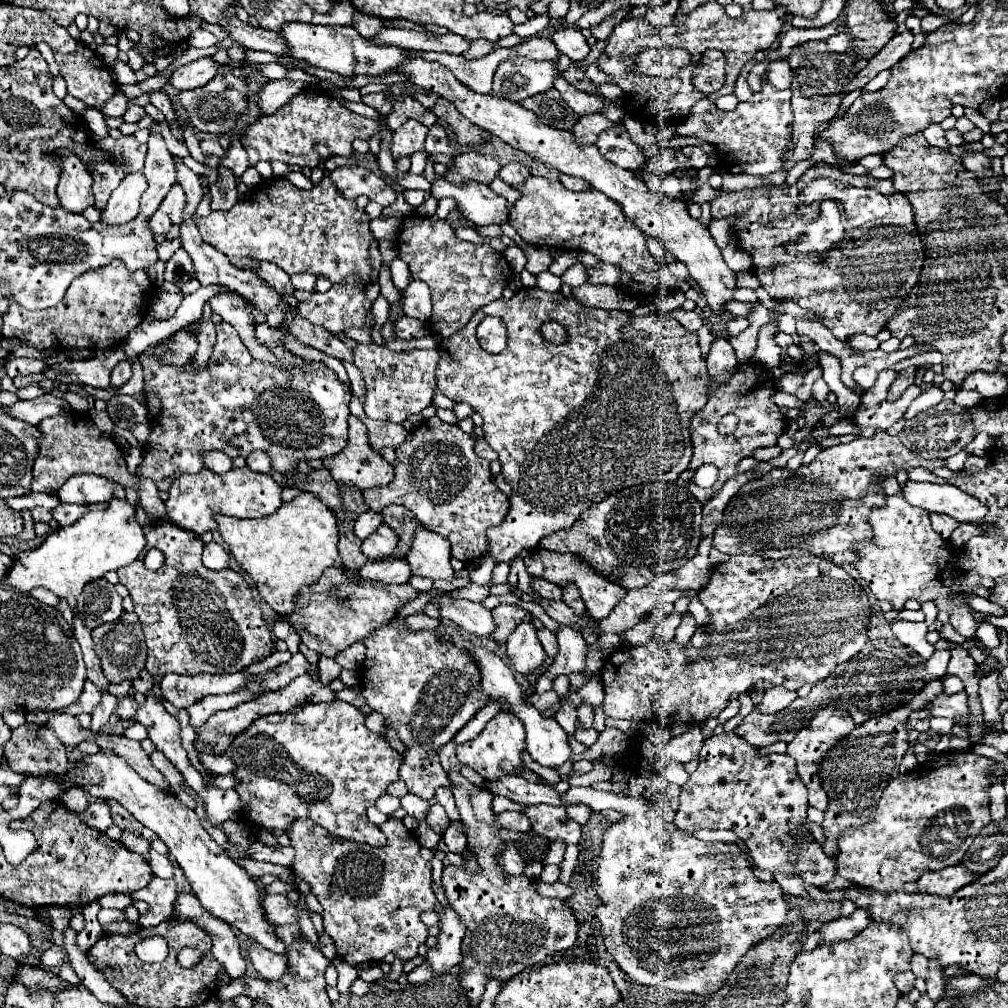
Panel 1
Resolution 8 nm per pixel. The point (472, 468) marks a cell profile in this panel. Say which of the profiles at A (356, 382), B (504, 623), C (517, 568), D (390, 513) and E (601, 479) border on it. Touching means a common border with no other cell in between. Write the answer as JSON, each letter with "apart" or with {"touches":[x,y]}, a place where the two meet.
{"A":"apart","B":"apart","C":"apart","D":{"touches":[404,508]},"E":{"touches":[496,525]}}

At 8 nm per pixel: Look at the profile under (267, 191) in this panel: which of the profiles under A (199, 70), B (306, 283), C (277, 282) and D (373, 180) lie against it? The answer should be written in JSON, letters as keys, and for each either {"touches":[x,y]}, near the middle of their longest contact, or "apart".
{"A":"apart","B":{"touches":[304,272]},"C":{"touches":[276,264]},"D":{"touches":[338,192]}}

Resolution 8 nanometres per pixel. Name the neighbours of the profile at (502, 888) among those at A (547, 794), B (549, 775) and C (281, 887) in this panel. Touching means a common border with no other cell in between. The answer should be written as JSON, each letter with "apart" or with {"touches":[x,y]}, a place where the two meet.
{"A":{"touches":[488,790]},"B":"apart","C":"apart"}

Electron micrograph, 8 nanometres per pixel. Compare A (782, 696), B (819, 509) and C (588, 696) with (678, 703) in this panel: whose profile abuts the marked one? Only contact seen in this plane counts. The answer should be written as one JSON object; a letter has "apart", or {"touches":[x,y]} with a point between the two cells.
{"A":{"touches":[782,686]},"B":{"touches":[821,557]},"C":{"touches":[602,688]}}

